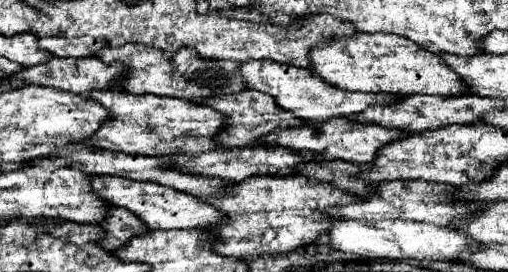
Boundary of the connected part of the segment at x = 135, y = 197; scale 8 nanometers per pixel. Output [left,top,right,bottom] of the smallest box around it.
[90,175,218,229]

